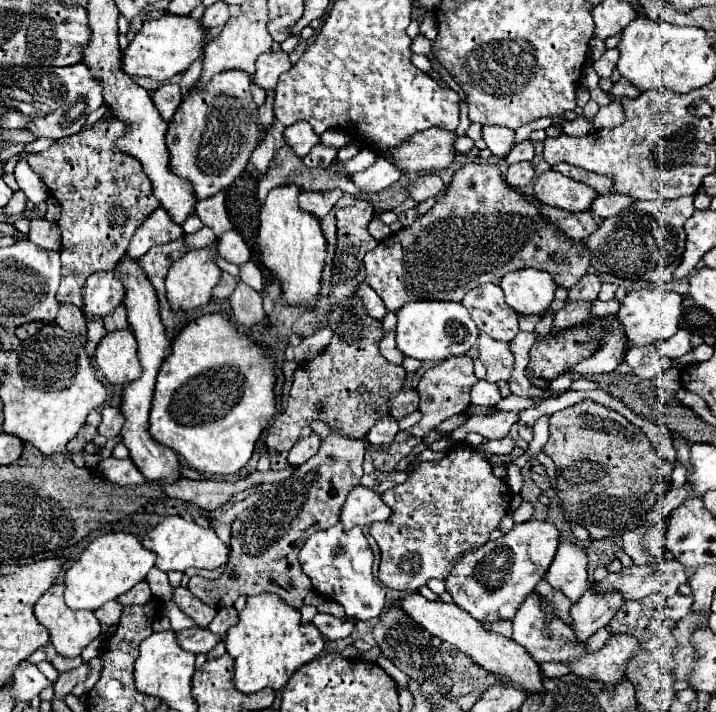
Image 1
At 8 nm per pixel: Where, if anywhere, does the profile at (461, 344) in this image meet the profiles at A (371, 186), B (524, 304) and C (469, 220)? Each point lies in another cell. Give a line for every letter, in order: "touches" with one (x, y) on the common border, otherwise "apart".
A: apart
B: apart
C: touches (427, 300)

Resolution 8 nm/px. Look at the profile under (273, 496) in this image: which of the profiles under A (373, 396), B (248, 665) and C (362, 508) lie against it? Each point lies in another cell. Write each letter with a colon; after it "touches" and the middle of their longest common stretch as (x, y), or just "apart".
A: touches (345, 436)
B: touches (274, 596)
C: touches (344, 501)

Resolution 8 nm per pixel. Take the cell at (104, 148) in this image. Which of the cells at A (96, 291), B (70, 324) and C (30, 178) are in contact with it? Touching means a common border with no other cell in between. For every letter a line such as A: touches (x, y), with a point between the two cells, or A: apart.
A: touches (86, 281)
B: touches (70, 304)
C: touches (38, 175)

